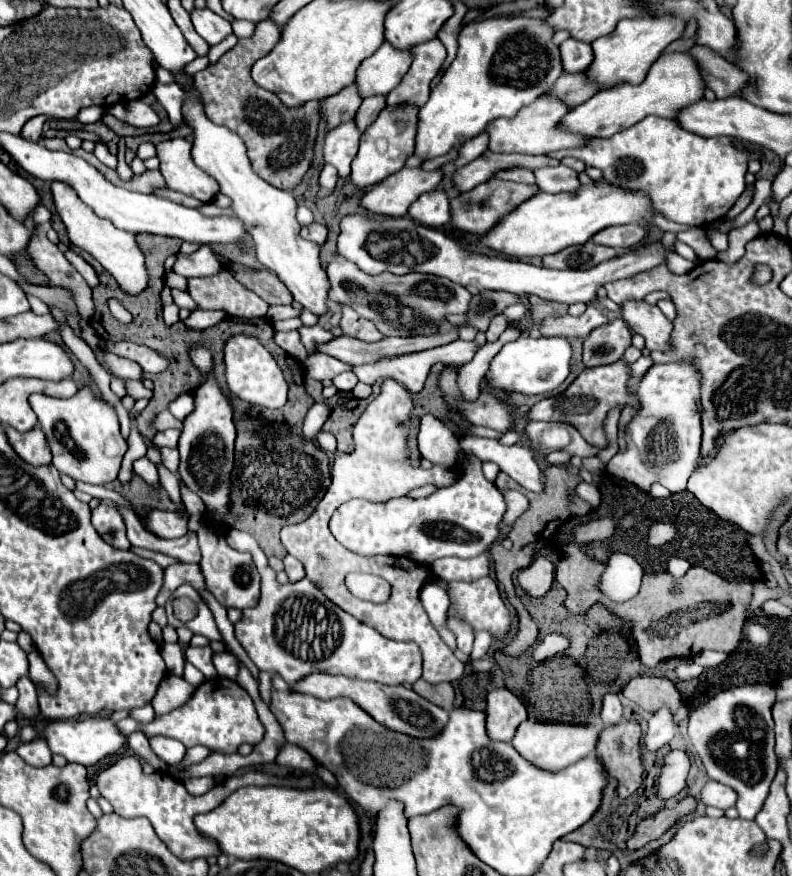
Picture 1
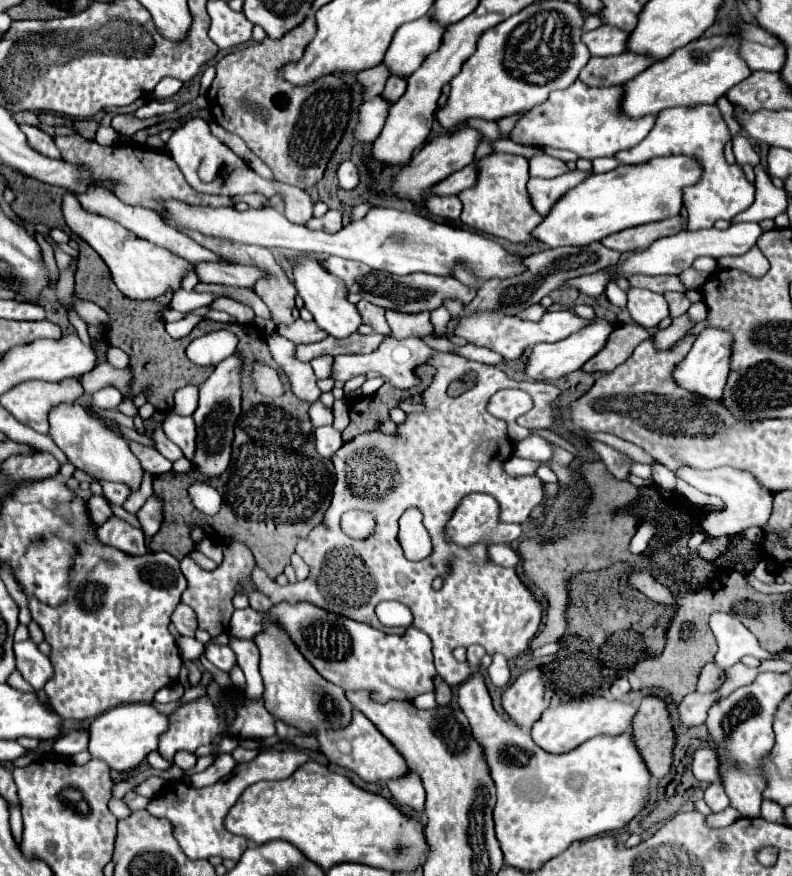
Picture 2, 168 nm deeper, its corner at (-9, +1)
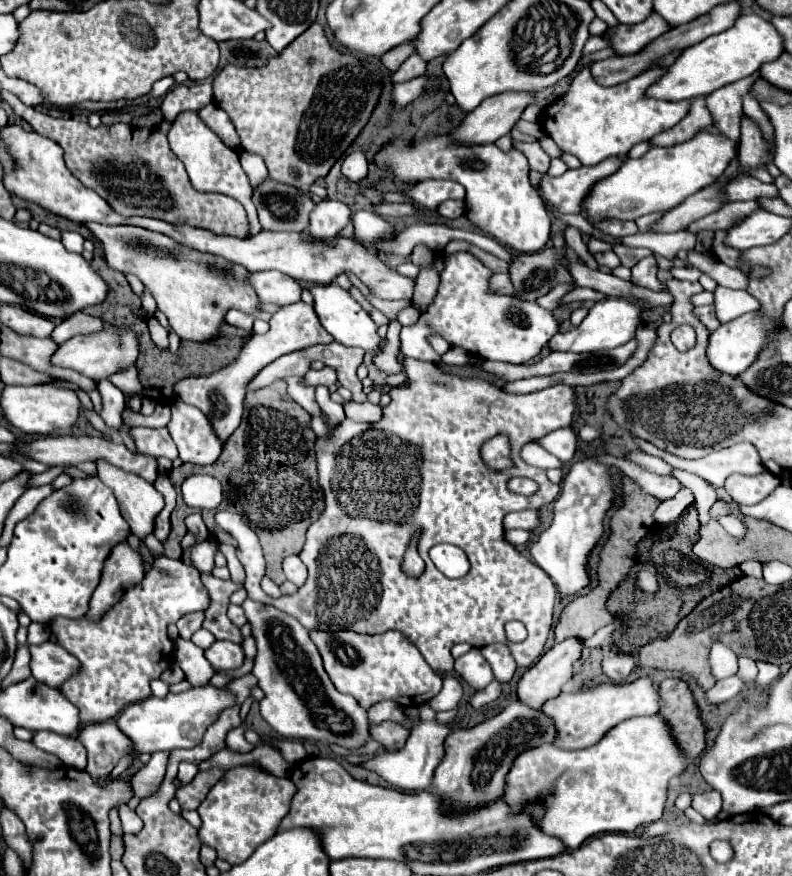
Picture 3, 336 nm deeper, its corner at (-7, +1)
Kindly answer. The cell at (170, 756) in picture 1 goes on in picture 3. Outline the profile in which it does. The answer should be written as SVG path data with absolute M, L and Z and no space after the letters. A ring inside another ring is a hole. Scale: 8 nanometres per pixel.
M180 762L180 766L178 766L178 780L182 784L188 784L196 774L198 774L198 766L196 764L192 764L192 762Z

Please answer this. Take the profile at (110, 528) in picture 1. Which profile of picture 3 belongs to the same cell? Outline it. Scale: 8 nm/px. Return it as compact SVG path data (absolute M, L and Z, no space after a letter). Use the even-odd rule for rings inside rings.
M120 542L112 546L110 558L106 558L106 566L102 568L102 578L98 588L92 594L88 618L98 620L112 604L118 602L120 594L138 584L144 576L144 558L140 550L132 548L128 542Z

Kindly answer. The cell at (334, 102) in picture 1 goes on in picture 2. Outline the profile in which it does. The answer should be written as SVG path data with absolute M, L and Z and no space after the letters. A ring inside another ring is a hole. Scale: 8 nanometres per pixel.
M378 64L378 66L374 66L374 68L362 70L362 72L358 74L358 80L360 80L360 82L364 84L364 88L366 88L364 100L370 100L370 98L374 98L376 94L380 94L380 92L384 90L384 84L386 84L388 78L390 78L390 70L388 70L388 66L384 66L384 64Z

